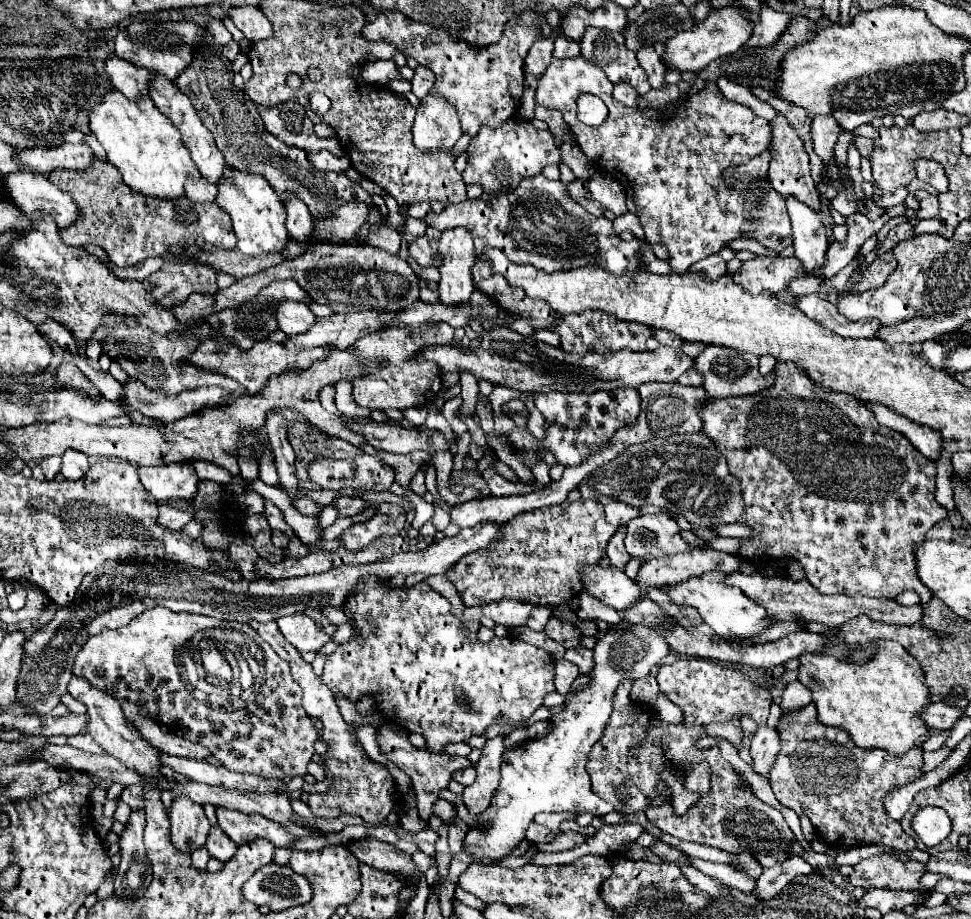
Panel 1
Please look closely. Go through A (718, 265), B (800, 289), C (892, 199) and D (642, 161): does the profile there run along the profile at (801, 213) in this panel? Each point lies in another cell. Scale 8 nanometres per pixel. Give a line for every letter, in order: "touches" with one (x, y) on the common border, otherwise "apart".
A: apart
B: touches (816, 278)
C: apart
D: touches (789, 221)

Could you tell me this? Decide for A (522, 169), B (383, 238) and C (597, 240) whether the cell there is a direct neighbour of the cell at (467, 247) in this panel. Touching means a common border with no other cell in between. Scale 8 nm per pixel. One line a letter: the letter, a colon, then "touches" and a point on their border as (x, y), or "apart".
A: apart
B: apart
C: touches (469, 235)

